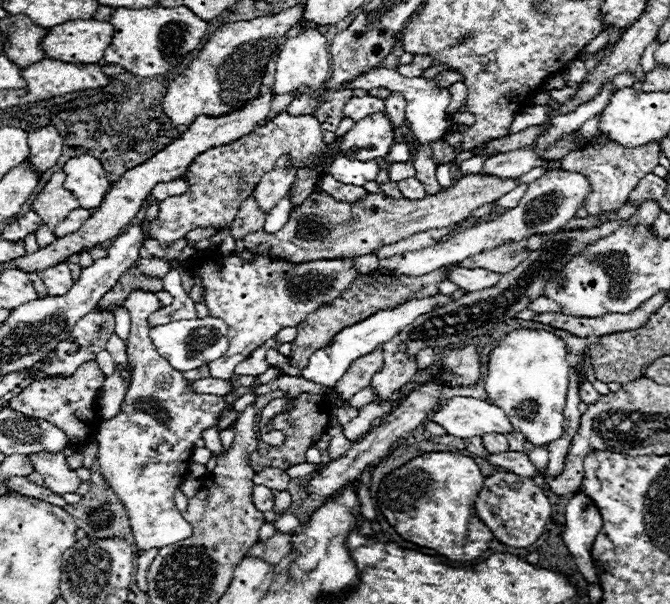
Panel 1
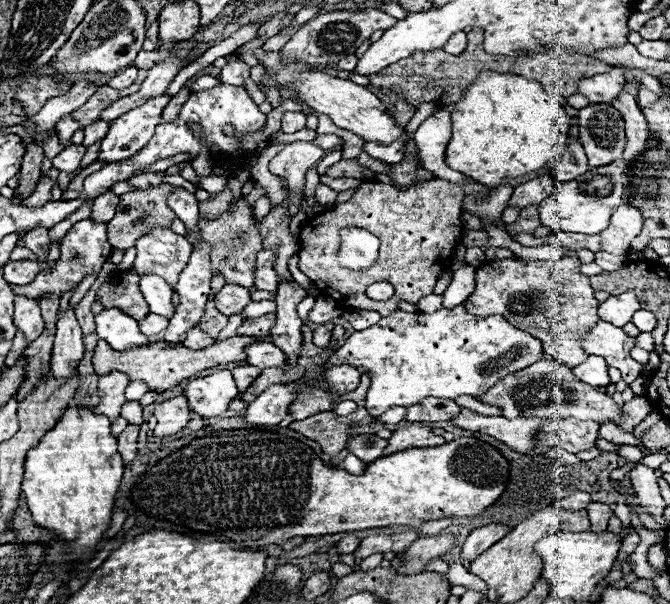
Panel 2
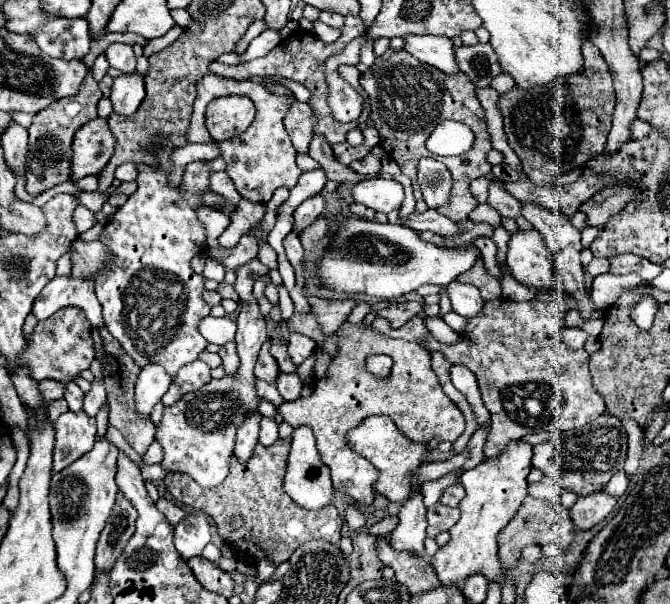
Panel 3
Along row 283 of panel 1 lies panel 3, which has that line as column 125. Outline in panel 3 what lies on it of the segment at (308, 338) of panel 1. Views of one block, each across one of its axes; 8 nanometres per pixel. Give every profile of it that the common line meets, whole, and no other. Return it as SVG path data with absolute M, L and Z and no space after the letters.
M100 330L100 336L104 338L104 350L106 350L106 366L104 366L104 384L106 384L106 392L108 392L108 406L110 406L110 424L114 428L118 428L122 432L122 436L126 438L126 442L140 454L144 456L148 446L154 440L156 428L150 422L140 422L140 418L136 418L136 414L132 414L132 390L134 390L134 382L140 374L140 368L132 362L132 358L128 358L128 354L124 354L124 350L120 350L120 344L108 334L108 330Z

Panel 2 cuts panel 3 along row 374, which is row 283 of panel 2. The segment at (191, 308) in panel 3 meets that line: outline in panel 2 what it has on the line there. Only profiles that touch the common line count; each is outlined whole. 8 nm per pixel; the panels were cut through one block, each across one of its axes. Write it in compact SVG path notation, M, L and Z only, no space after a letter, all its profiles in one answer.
M152 228L136 240L136 248L138 254L134 260L134 270L138 274L156 272L170 286L176 284L192 254L190 242L172 228Z

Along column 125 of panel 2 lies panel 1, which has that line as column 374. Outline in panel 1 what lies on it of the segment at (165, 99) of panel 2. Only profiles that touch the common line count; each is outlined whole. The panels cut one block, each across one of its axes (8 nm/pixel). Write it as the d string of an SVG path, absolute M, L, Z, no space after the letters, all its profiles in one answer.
M378 112L352 126L352 130L342 138L340 154L350 160L374 160L384 158L392 144L394 128L386 114Z

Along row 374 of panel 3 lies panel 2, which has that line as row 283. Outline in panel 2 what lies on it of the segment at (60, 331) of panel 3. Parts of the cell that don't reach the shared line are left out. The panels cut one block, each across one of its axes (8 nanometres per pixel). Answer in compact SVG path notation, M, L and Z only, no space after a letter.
M92 218L80 220L62 238L60 260L56 262L56 266L52 270L40 272L40 276L36 276L36 280L32 284L28 284L28 288L12 288L12 290L16 296L28 296L28 298L36 298L36 300L40 300L46 294L62 296L72 286L80 284L84 280L84 276L98 274L102 264L110 258L110 254L112 254L112 246L108 244L108 238L106 238L106 224L96 224L96 222L92 222Z

